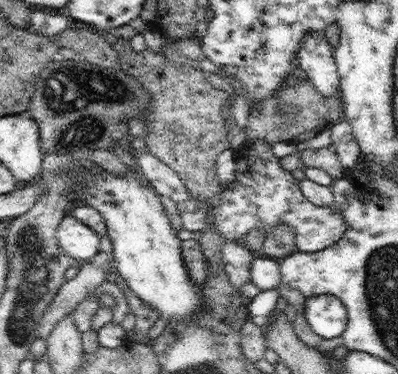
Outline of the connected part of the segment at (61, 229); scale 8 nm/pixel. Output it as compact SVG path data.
M65 215L57 229L58 244L72 255L77 262L87 261L97 254L101 236L91 230L86 224Z

